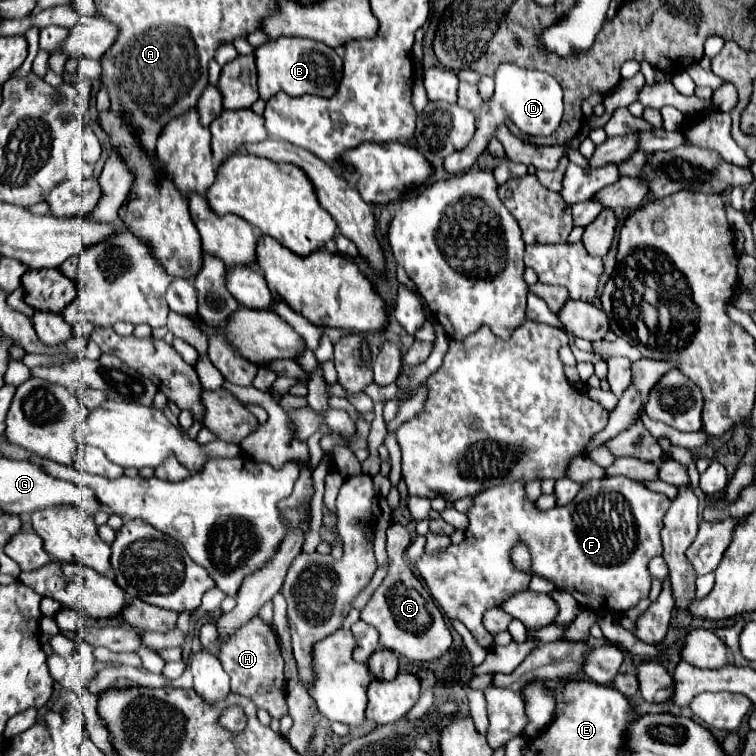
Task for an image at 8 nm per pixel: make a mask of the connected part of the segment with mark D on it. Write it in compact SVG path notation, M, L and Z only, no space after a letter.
M500 65L496 71L496 91L494 97L480 107L476 113L476 135L464 147L462 151L452 153L444 159L444 169L448 175L458 175L474 165L474 161L482 155L482 151L488 147L488 141L494 137L494 131L498 125L502 125L506 119L514 121L514 125L528 133L528 135L552 135L554 129L562 121L562 87L558 81L544 73L544 71L532 71L522 69L516 65Z

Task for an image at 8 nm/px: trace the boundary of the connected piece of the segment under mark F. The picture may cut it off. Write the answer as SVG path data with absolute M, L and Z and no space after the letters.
M602 477L582 485L580 495L576 495L572 503L542 511L540 507L536 507L534 501L526 497L524 481L510 481L500 487L480 491L480 495L476 493L472 507L468 509L470 525L466 529L464 541L460 545L450 545L442 551L422 553L422 557L416 561L416 569L442 611L450 619L456 617L464 621L472 635L476 635L478 643L484 647L492 645L492 635L482 625L484 611L500 605L514 593L527 589L530 583L530 577L522 571L516 571L510 563L510 549L520 541L530 547L532 569L552 581L558 589L572 593L582 607L622 613L649 595L652 578L646 565L652 557L662 555L660 532L668 503L670 499L666 495L648 491L642 483L628 477Z

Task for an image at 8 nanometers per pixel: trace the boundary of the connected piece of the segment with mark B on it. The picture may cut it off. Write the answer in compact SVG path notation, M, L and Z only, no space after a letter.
M280 37L276 41L268 41L254 49L256 69L258 69L258 89L260 97L268 101L278 91L288 95L320 95L332 97L340 83L342 75L342 59L334 53L332 47L324 43L316 43L312 39L300 37Z

